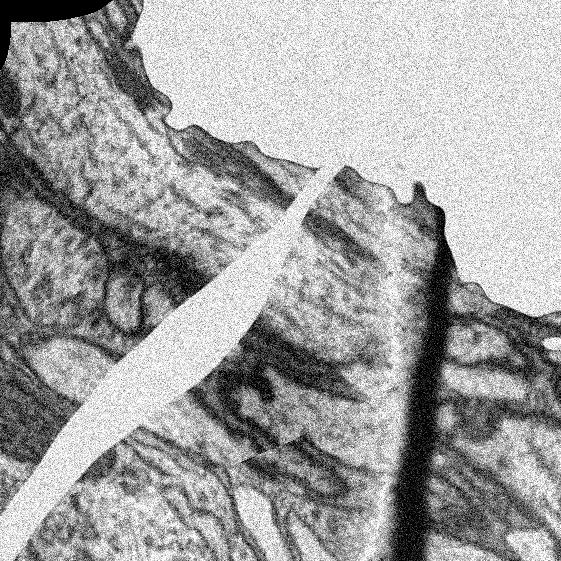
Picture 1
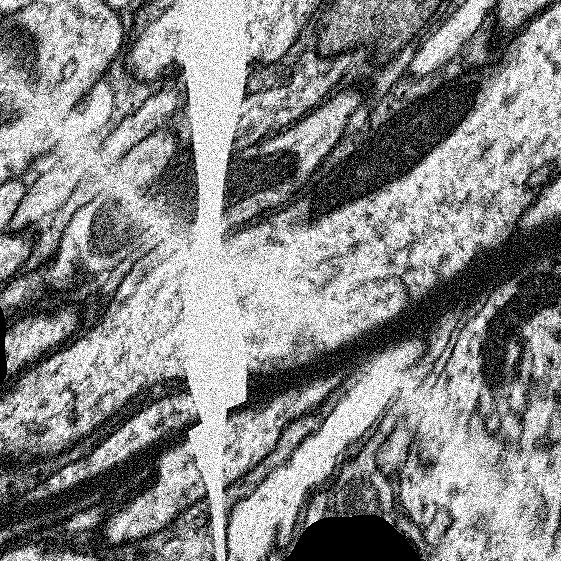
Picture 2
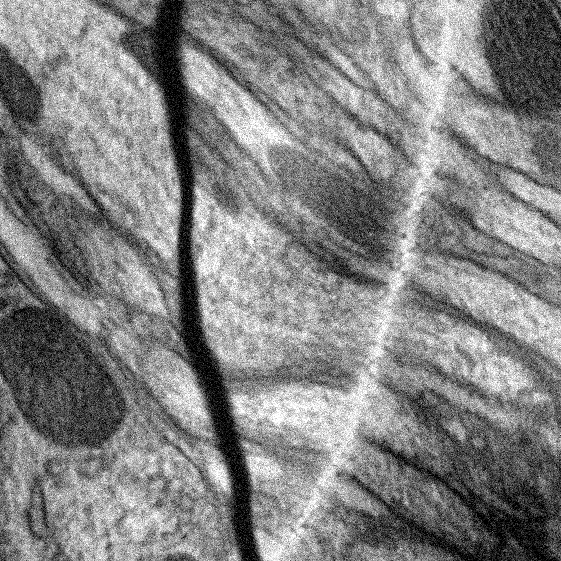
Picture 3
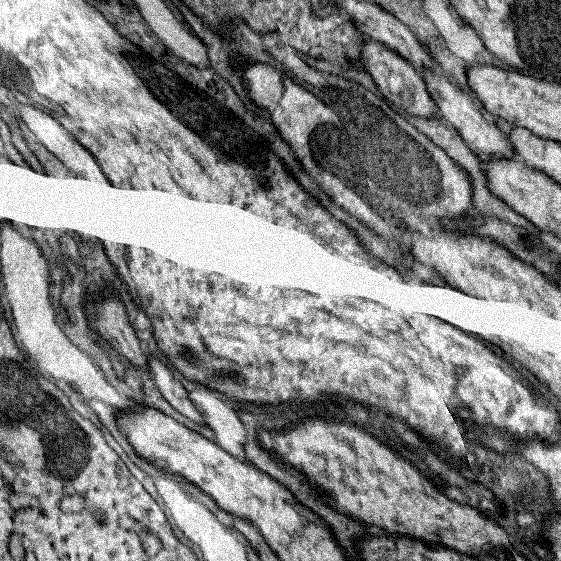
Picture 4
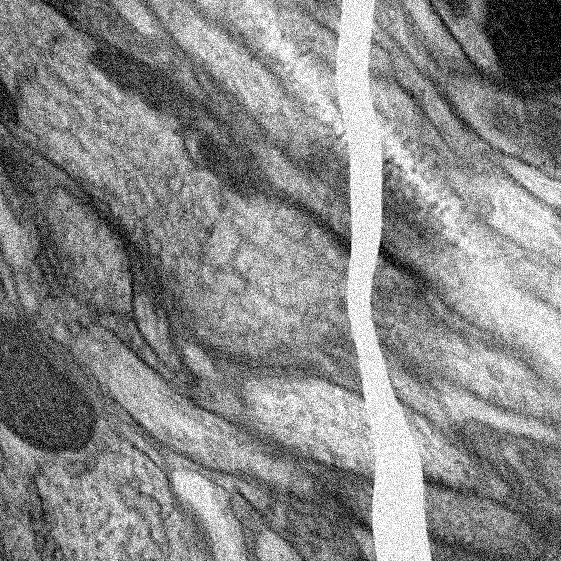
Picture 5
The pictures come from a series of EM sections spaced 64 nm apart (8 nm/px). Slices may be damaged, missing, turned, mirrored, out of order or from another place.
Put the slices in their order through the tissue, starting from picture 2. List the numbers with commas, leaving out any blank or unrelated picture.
2, 4, 3, 5, 1

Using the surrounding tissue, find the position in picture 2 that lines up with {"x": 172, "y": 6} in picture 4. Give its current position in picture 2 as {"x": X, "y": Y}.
{"x": 455, "y": 2}

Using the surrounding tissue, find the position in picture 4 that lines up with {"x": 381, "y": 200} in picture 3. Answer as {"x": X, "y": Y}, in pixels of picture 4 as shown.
{"x": 390, "y": 119}

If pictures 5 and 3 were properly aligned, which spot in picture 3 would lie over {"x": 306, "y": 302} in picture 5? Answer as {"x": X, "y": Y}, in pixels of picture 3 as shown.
{"x": 284, "y": 314}

